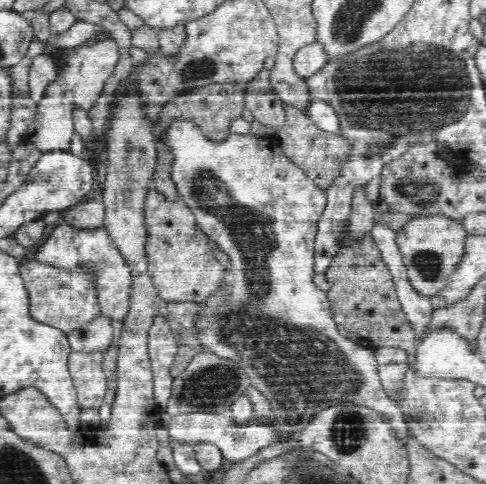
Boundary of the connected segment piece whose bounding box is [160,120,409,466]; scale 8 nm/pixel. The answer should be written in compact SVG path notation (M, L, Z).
M174 120L160 140L161 144L170 147L174 155L174 162L170 164L170 179L176 185L180 200L192 209L197 226L210 237L210 242L228 257L228 266L224 269L219 288L200 304L200 312L196 314L192 325L195 336L206 350L220 358L237 362L250 379L251 387L256 386L268 399L272 413L276 416L274 424L272 418L236 423L233 418L224 417L219 412L179 414L169 420L170 440L192 445L199 442L215 444L232 466L268 445L278 443L274 442L276 436L302 430L318 412L346 402L378 411L390 421L405 445L409 437L408 425L402 409L381 384L380 366L374 348L363 347L338 332L329 298L313 282L315 238L327 204L325 190L318 187L304 170L276 146L275 134L261 137L252 133L231 132L226 140L212 142L191 120Z

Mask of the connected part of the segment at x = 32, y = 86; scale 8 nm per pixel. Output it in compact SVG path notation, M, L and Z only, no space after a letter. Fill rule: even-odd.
M43 53L33 58L29 68L28 86L30 98L34 102L42 100L46 88L58 78L59 71L59 65L53 56Z

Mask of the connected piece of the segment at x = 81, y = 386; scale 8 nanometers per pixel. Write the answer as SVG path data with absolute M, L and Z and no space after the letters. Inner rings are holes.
M71 350L67 366L77 392L80 410L99 409L105 402L107 379L102 369L103 355Z

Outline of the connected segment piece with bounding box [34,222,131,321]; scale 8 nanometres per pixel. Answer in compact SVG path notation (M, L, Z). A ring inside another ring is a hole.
M67 223L56 224L54 232L34 254L34 260L60 268L72 274L83 269L92 276L95 283L101 314L108 319L122 321L130 312L131 273L126 260L115 247L105 227L95 229L77 229Z

